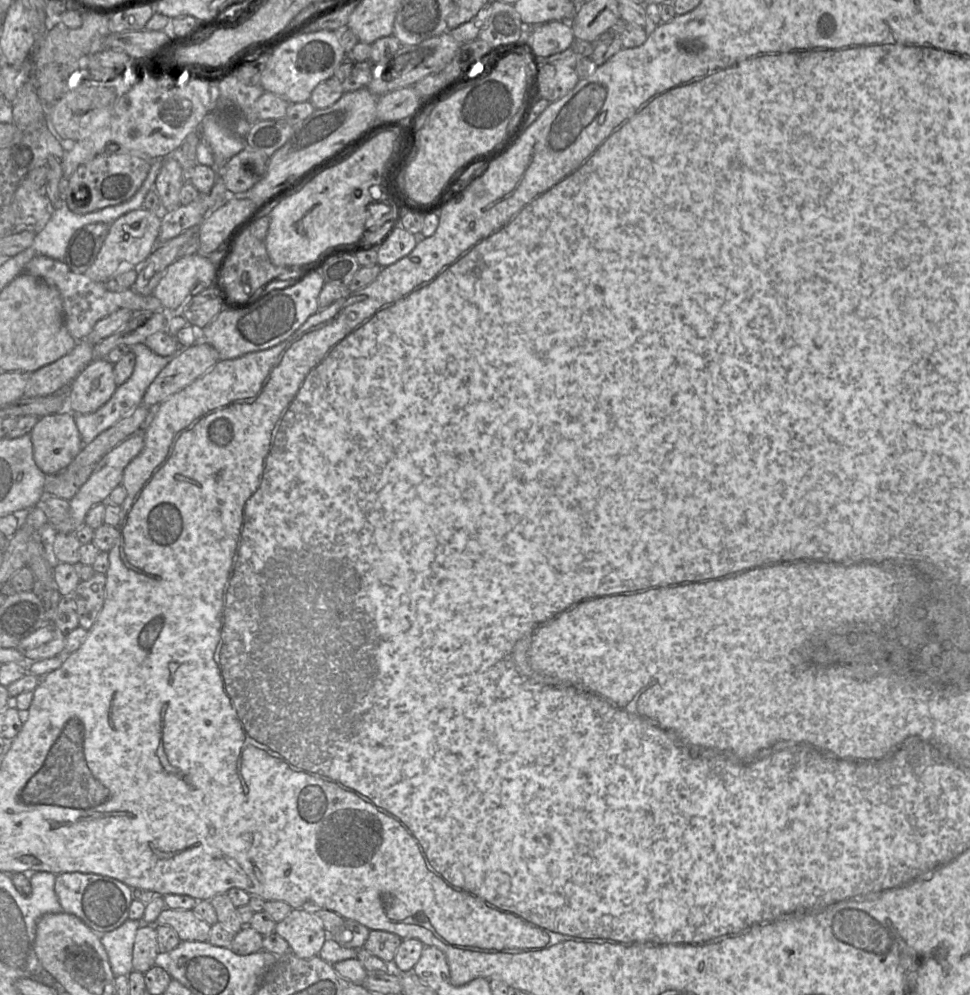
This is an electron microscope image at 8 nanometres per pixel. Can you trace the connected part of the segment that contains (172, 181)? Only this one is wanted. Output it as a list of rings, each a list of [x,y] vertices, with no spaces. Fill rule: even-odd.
[[[166,158],[156,177],[156,190],[166,211],[172,211],[180,205],[179,193],[183,185],[183,173],[179,163],[173,158]]]

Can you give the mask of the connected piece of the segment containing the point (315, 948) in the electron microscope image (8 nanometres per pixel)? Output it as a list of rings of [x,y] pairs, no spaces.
[[[292,909],[276,924],[275,932],[289,943],[291,953],[302,959],[317,956],[329,937],[314,911],[304,909]]]

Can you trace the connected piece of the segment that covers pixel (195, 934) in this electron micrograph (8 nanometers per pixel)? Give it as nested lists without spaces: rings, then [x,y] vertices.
[[[167,907],[158,916],[156,924],[171,926],[181,941],[200,942],[209,939],[212,926],[198,917],[193,910],[174,910]]]

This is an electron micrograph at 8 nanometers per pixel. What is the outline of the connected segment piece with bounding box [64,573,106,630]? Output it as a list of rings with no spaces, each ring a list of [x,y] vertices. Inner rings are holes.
[[[95,573],[94,576],[89,580],[81,580],[76,589],[70,595],[64,595],[70,596],[76,603],[79,626],[83,627],[86,630],[89,630],[93,626],[100,611],[103,608],[105,601],[105,588],[106,575],[101,573]]]

